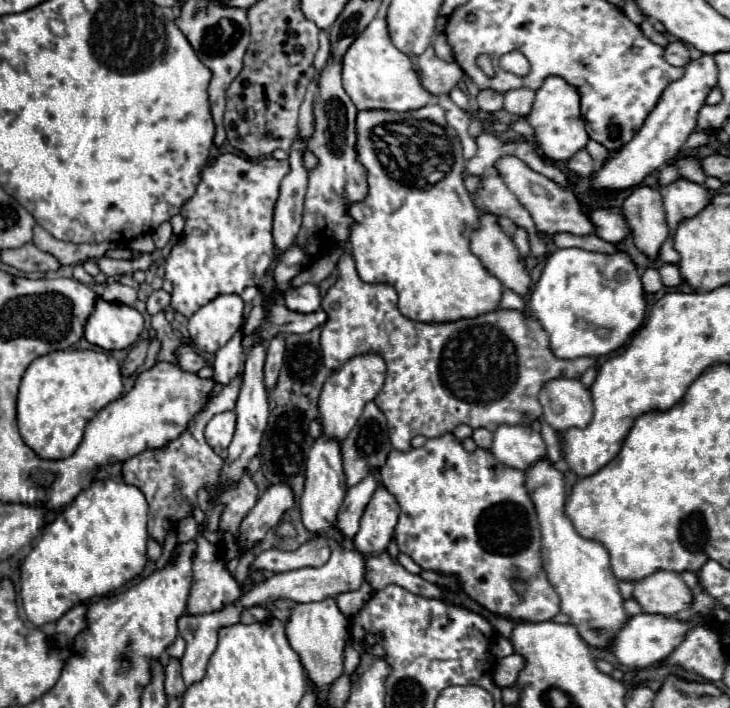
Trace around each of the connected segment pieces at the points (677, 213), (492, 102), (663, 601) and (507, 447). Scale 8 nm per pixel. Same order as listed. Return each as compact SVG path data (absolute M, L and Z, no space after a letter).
M676 180L668 186L668 198L666 198L666 218L668 226L676 228L682 218L688 218L696 214L700 208L706 206L710 200L710 192L694 182L688 180Z
M482 90L476 100L478 100L480 110L484 110L488 114L494 114L494 112L502 110L502 104L504 104L504 96L494 92L494 90Z
M658 570L634 582L632 598L646 614L674 616L692 604L692 592L678 572Z
M520 424L498 426L490 452L498 462L518 470L526 470L536 460L546 458L546 446L540 432Z

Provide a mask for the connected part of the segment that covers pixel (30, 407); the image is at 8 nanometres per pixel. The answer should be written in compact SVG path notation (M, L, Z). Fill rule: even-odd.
M58 350L36 358L22 376L18 428L24 442L44 460L62 460L82 442L86 424L124 392L118 360L94 350Z

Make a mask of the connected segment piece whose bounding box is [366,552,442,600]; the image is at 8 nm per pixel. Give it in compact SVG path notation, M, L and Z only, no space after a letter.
M380 554L374 558L366 558L366 580L370 582L370 586L374 590L382 590L388 584L398 584L414 594L426 596L426 598L440 598L442 600L442 588L426 582L424 578L410 574L408 570L404 570L400 564L396 564L390 554Z

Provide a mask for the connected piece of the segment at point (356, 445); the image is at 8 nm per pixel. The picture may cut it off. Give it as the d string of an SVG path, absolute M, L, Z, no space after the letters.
M370 402L364 406L364 412L360 416L360 420L356 422L356 426L352 428L352 432L348 434L348 438L342 442L342 462L344 462L344 474L346 474L346 484L354 486L358 484L372 468L380 468L386 462L388 452L392 450L390 438L388 438L388 424L386 424L386 416L382 414L382 410Z

